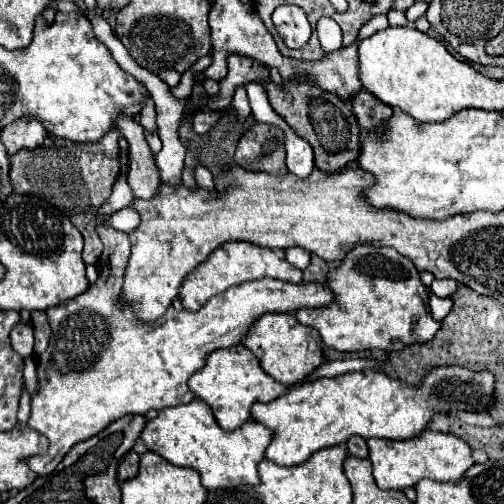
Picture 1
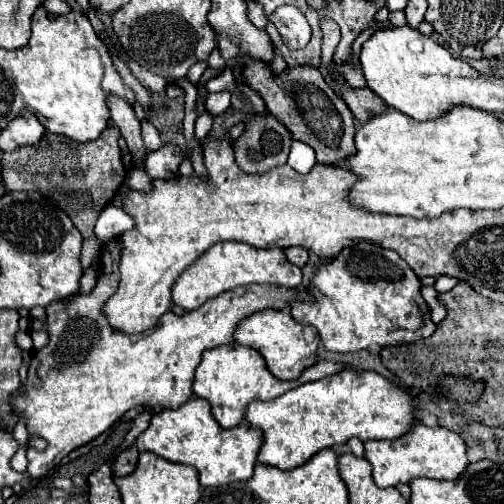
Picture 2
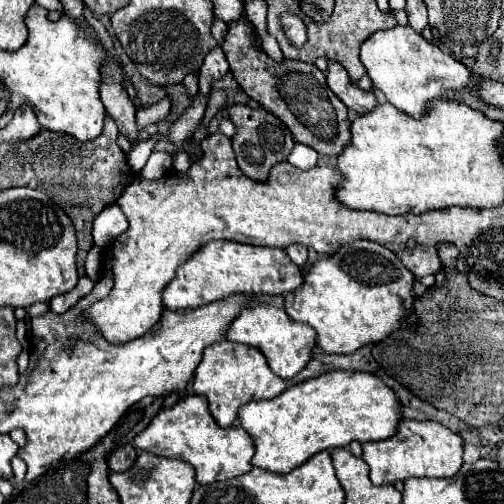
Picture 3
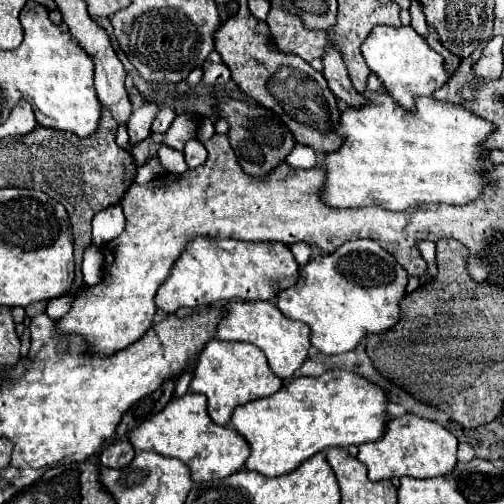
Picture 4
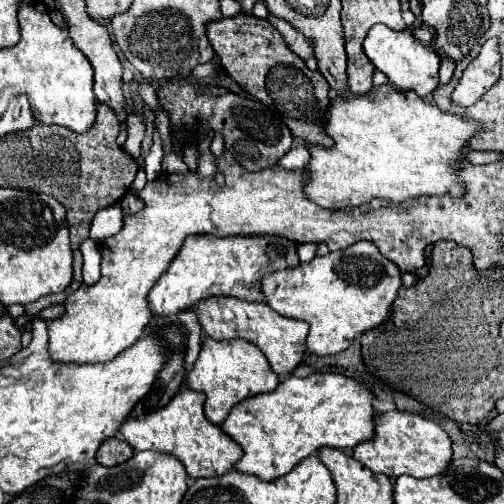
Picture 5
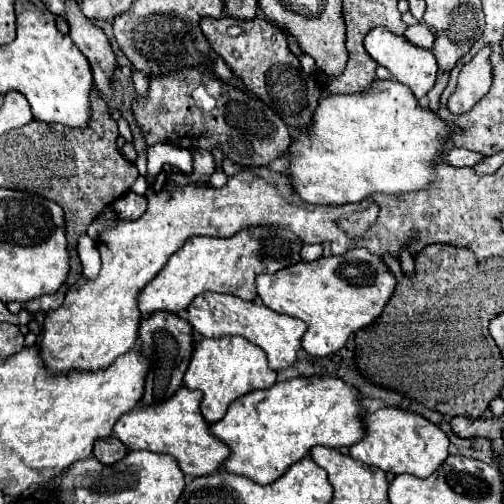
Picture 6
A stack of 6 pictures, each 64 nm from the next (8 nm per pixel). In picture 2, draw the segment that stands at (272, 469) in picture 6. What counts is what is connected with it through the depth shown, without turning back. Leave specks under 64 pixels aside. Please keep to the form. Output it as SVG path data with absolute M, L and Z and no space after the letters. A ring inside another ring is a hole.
M344 368L316 382L306 382L272 402L250 402L246 422L262 430L262 446L258 462L292 470L324 448L336 448L350 438L388 440L400 438L412 426L412 398L376 372L358 372Z

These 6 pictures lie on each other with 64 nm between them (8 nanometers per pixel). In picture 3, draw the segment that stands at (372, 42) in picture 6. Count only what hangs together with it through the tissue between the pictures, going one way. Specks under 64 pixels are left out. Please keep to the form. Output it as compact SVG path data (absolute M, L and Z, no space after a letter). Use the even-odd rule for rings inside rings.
M394 26L374 32L360 48L360 60L374 82L374 88L384 92L388 102L412 118L420 118L430 100L444 98L446 90L456 90L474 84L470 70L428 42L410 26Z

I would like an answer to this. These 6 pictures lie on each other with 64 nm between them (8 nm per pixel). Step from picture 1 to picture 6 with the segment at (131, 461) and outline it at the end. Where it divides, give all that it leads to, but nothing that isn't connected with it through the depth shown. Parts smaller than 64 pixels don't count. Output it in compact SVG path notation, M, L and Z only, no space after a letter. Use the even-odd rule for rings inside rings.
M108 436L104 440L96 440L92 454L102 464L114 464L126 456L126 446L118 438Z

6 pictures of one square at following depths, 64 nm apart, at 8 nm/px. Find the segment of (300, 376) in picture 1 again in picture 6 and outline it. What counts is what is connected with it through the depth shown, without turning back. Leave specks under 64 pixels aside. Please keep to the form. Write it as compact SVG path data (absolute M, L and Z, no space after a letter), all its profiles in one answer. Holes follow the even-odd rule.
M206 292L192 300L192 304L186 308L186 318L192 324L194 332L200 336L244 336L252 344L260 346L268 356L268 366L272 370L288 368L296 360L296 352L300 350L300 340L306 332L306 324L298 318L284 316L278 312L272 312L268 306L264 306L260 300L256 302L244 302L230 294L216 294Z

